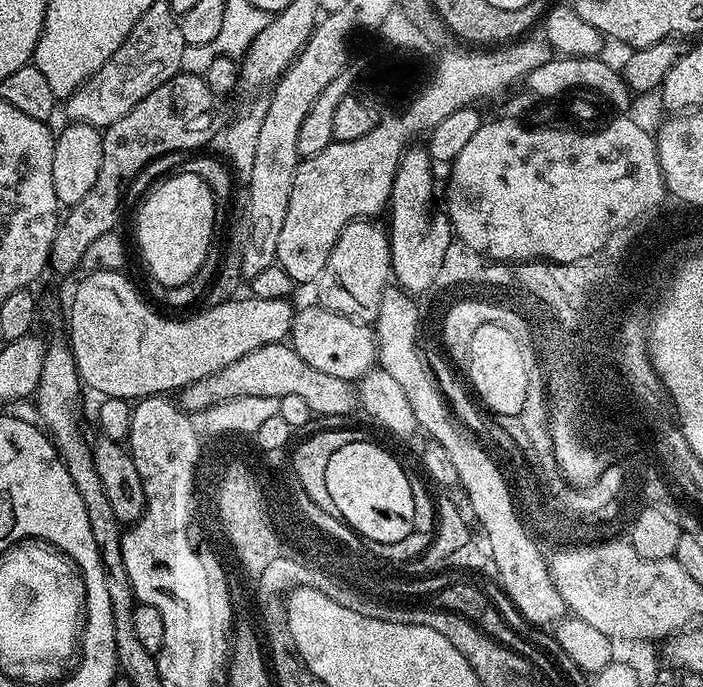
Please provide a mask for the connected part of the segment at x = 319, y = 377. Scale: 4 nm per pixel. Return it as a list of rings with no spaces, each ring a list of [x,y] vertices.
[[[287,343],[271,344],[259,347],[250,354],[238,358],[230,366],[188,384],[180,389],[178,403],[189,414],[200,414],[205,409],[234,397],[274,397],[280,399],[288,394],[295,394],[303,398],[310,406],[313,415],[342,416],[359,407],[359,399],[355,387],[346,380],[329,376],[307,364],[303,358]]]

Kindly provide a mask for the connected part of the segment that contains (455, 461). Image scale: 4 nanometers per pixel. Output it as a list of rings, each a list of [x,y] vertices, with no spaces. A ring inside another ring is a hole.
[[[388,286],[382,294],[381,305],[378,306],[374,321],[379,367],[402,386],[402,391],[406,394],[417,419],[419,431],[423,434],[425,432],[428,440],[438,442],[438,446],[446,450],[450,463],[454,465],[459,487],[464,487],[464,492],[468,495],[471,515],[480,512],[475,523],[482,526],[488,524],[488,533],[500,565],[495,573],[500,587],[514,602],[517,610],[524,615],[529,625],[555,625],[564,619],[566,607],[562,594],[558,594],[556,583],[552,580],[549,561],[540,553],[540,548],[536,545],[537,537],[530,531],[518,511],[509,479],[507,482],[500,470],[501,461],[457,420],[448,405],[448,399],[442,394],[442,386],[438,386],[438,378],[434,374],[429,357],[426,358],[420,353],[420,346],[416,342],[416,331],[420,328],[420,312],[412,300],[415,299],[399,286]]]

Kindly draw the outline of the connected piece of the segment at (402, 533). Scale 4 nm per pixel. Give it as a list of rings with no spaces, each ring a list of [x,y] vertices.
[[[352,444],[338,456],[338,465],[328,476],[328,488],[336,496],[336,504],[344,508],[344,516],[356,524],[356,533],[378,543],[394,543],[414,531],[414,498],[410,482],[399,459],[387,447],[380,452],[376,448],[364,448],[364,444]]]

